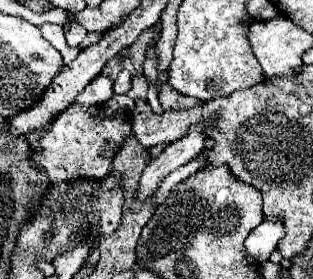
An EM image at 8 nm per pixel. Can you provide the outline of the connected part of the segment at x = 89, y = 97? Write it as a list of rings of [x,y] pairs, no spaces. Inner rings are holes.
[[[97,76],[87,84],[87,88],[77,96],[77,102],[81,104],[103,104],[113,96],[113,82],[105,76]]]

